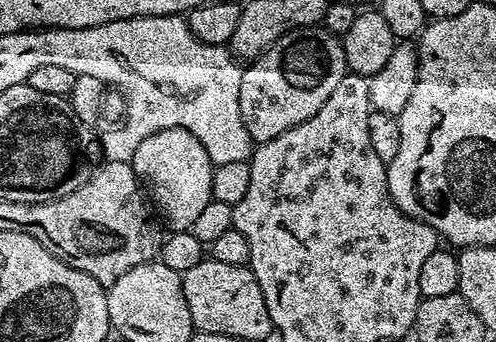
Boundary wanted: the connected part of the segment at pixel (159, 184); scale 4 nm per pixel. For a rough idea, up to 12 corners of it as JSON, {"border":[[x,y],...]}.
{"border":[[182,127],[139,141],[131,162],[173,231],[213,197],[215,165]]}

